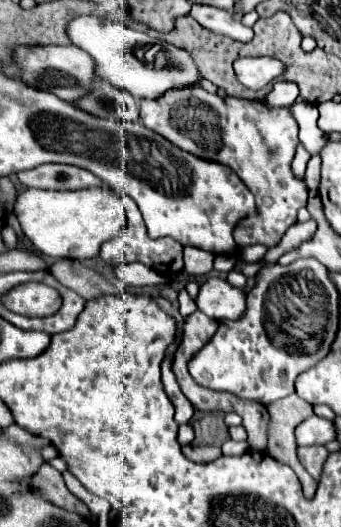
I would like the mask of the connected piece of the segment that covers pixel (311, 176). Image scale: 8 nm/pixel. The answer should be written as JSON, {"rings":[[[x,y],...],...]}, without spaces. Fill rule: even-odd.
{"rings":[[[319,154],[312,155],[307,163],[304,181],[309,190],[317,191],[321,179],[321,158]]]}

